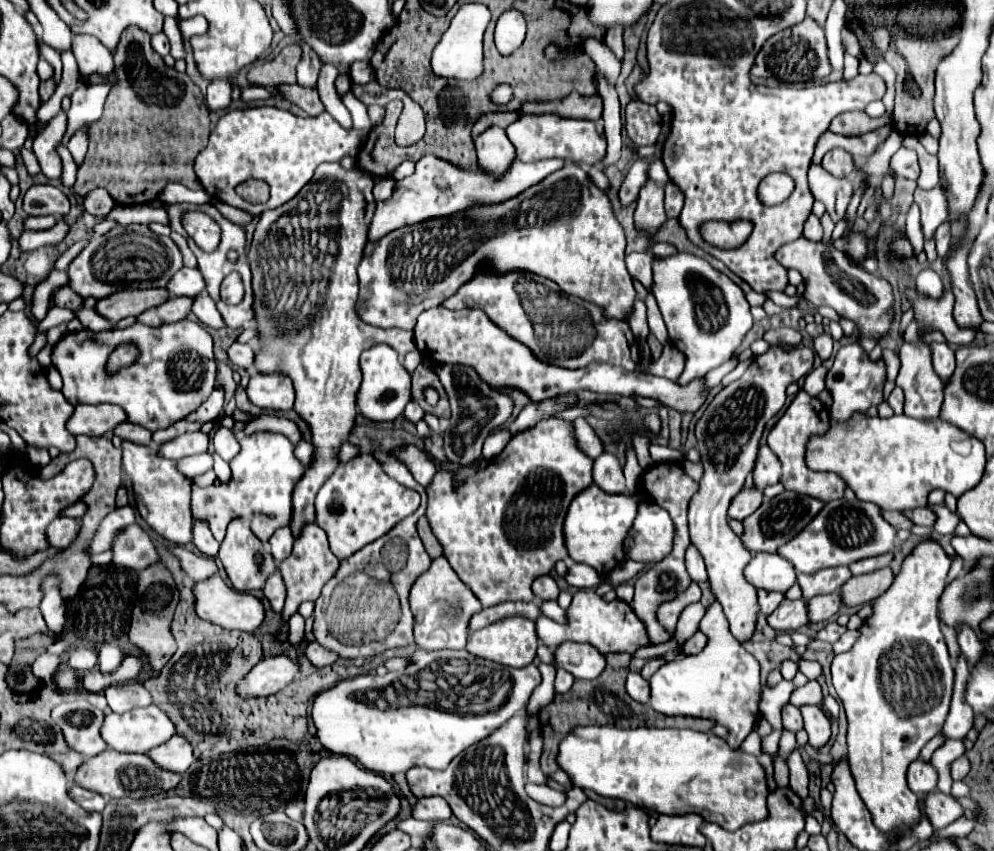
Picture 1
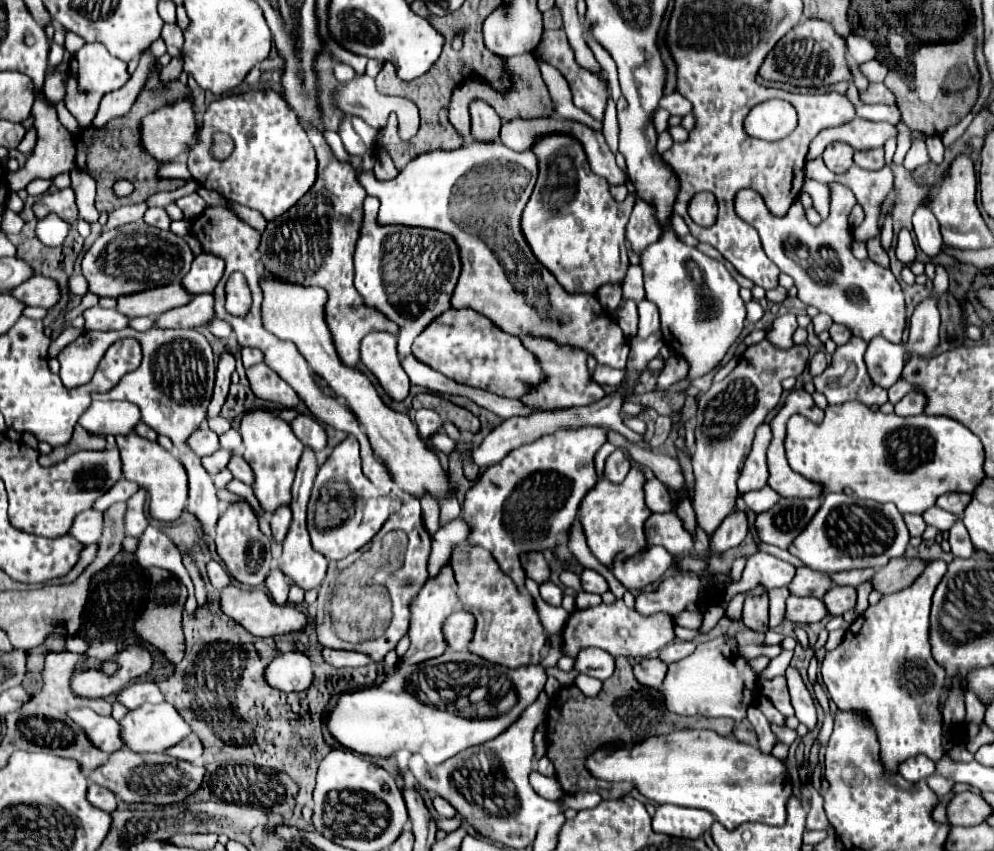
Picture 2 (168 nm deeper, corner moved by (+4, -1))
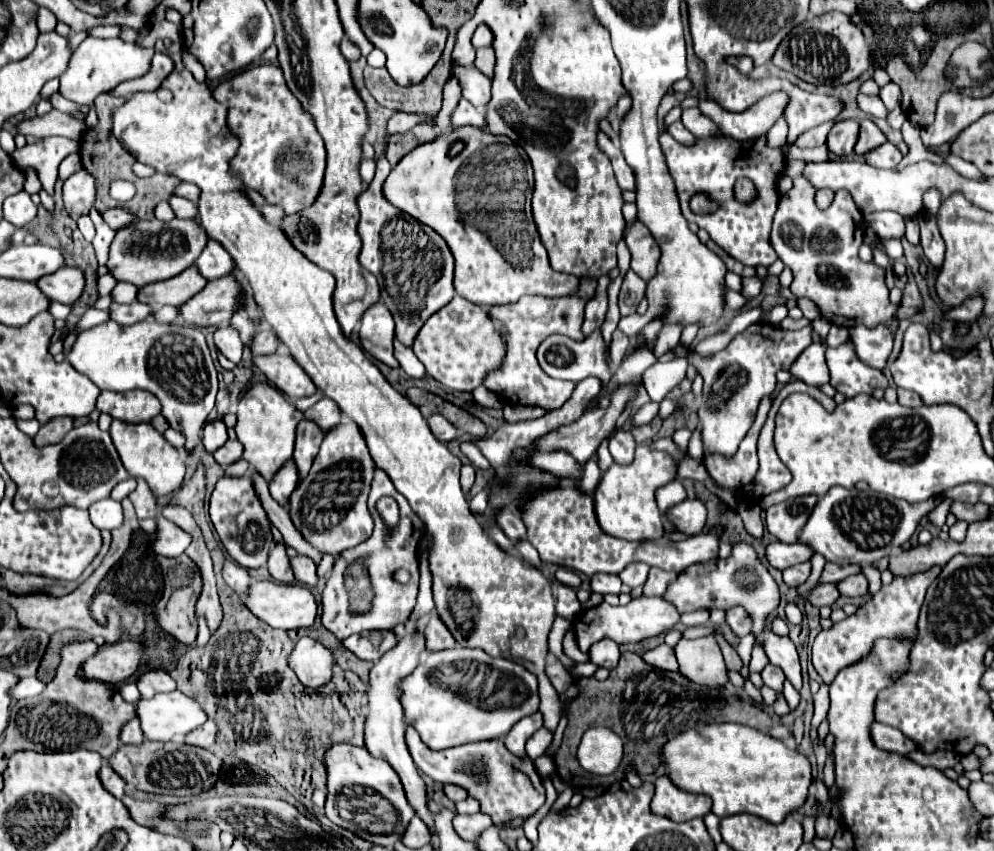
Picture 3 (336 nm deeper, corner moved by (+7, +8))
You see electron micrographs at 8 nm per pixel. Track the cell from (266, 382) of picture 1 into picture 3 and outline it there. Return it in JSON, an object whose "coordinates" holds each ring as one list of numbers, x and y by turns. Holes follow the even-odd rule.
{"coordinates":[[265,355,265,357,253,357,255,367,267,377,271,385,281,389,285,395,299,399,313,395,315,383,309,379,309,375,297,365,297,361,291,355]]}

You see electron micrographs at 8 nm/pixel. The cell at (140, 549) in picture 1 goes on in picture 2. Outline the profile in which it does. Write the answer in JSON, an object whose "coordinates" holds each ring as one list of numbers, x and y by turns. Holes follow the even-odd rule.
{"coordinates":[[148,526,142,532,138,548,136,548,136,562,142,568,158,566,158,568,170,570,174,576,178,576,178,580,187,588,188,596,185,609,192,612,197,607,192,578,190,578,186,566,182,564,182,556,178,552,178,548,158,528]]}

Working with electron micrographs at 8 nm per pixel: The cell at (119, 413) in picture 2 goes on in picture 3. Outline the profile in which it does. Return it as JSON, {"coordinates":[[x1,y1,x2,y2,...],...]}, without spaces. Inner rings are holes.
{"coordinates":[[103,391,97,399,97,409,127,423,149,423,161,413,159,399,147,391]]}

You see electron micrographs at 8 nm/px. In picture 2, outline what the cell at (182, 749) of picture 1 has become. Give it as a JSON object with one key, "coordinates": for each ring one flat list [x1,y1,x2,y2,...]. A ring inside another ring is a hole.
{"coordinates":[[188,734,182,742,174,744,170,750,166,750,164,754,170,754,178,760,186,760,190,764,196,764,196,766,202,766,202,742,194,736,194,734]]}

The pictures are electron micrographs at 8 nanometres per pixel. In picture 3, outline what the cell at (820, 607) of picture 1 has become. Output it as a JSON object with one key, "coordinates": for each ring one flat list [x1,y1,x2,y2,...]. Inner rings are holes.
{"coordinates":[[857,573,857,575,851,575,847,579,843,579,841,583,837,583,839,591,843,597,859,597,859,595,867,595,867,577,863,573]]}

